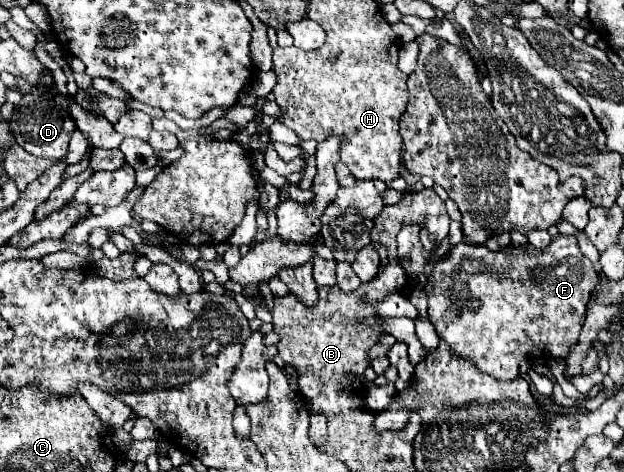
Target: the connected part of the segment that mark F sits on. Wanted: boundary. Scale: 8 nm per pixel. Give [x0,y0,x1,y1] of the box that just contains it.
[425,235,599,379]

